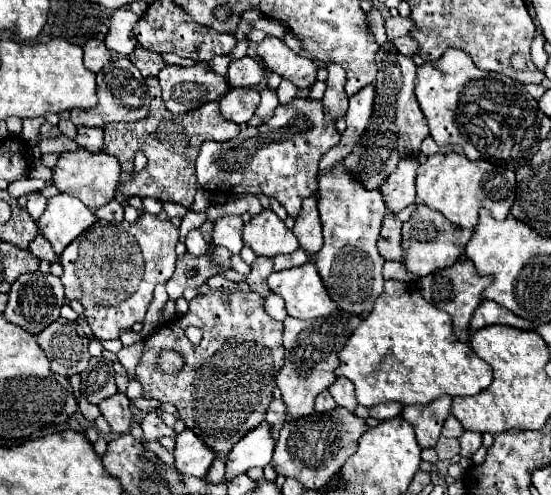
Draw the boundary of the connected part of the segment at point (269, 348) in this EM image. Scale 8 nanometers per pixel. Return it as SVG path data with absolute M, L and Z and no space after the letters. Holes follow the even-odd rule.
M211 289L207 295L197 295L189 311L173 321L163 323L155 333L151 333L145 339L143 345L143 357L137 367L137 381L143 385L143 397L147 399L157 399L161 403L171 403L177 407L179 419L183 423L199 433L215 453L229 453L233 445L251 429L261 425L265 421L265 411L269 403L273 401L273 389L277 387L275 375L283 367L285 361L285 347L283 347L283 323L275 321L273 317L267 315L265 311L265 299L259 297L253 291L233 291L223 297L221 291ZM187 327L197 327L203 333L203 339L195 345L187 339L185 329ZM161 351L179 351L179 355L185 359L183 367L175 373L163 373L157 359Z

